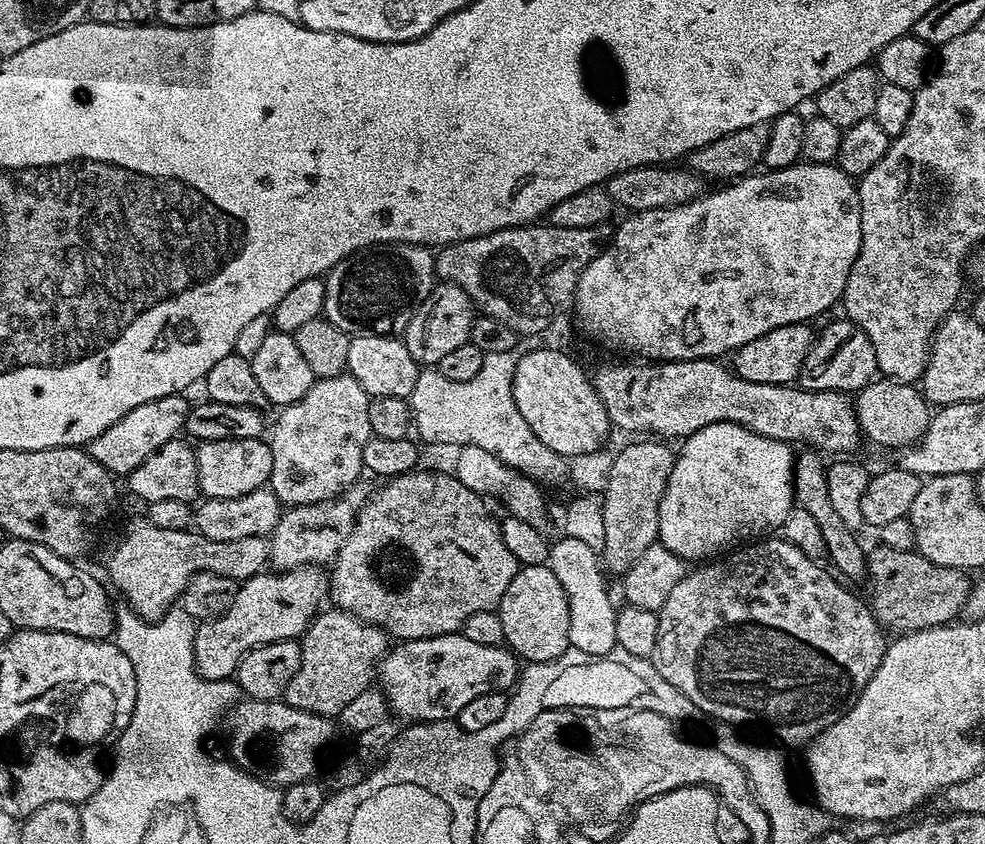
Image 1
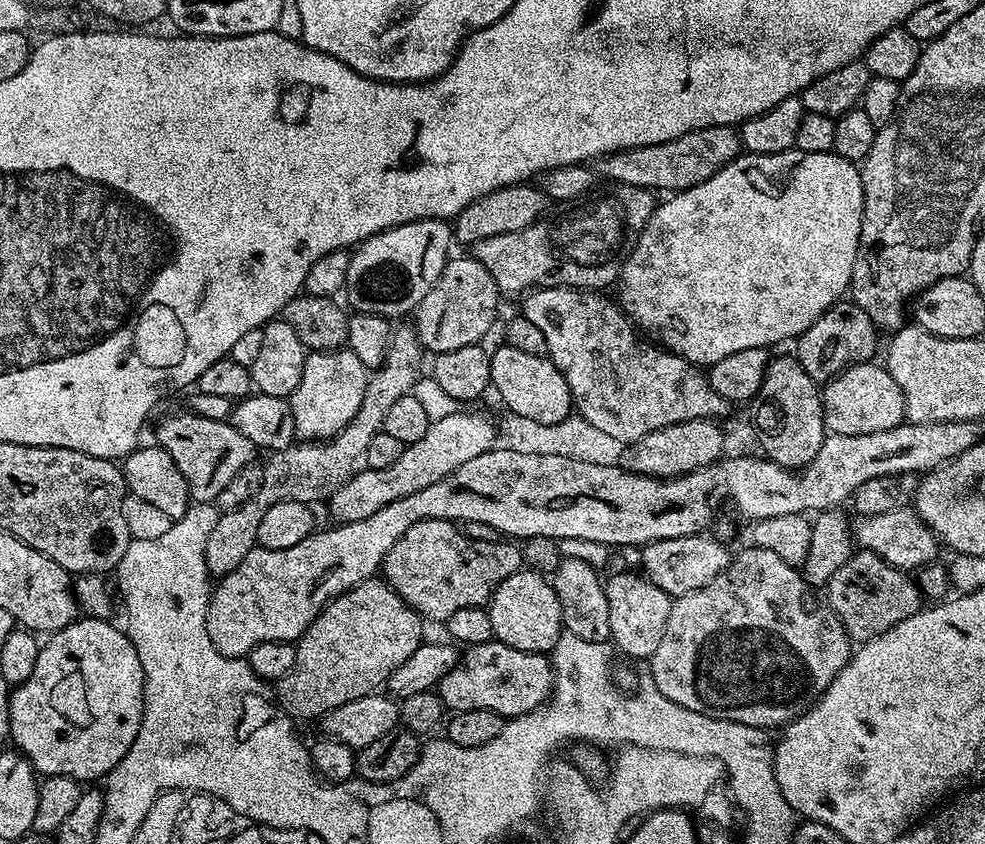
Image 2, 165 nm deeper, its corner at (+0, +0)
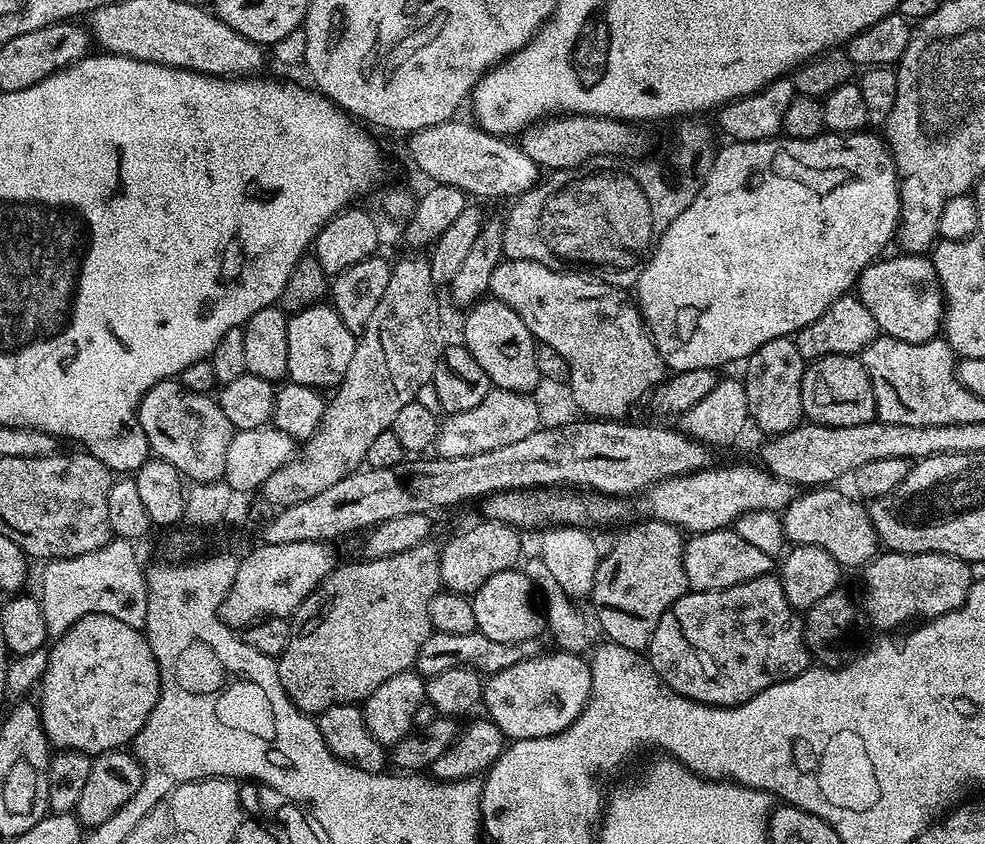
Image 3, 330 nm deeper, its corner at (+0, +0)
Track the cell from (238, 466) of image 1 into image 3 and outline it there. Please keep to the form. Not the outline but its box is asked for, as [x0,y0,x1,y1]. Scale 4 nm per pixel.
[138,378,234,484]

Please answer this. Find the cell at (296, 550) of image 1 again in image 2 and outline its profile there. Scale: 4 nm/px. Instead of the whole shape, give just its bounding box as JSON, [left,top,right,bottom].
[326,410,497,525]

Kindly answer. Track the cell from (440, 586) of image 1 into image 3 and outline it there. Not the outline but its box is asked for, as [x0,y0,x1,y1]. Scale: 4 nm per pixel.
[440,518,521,592]

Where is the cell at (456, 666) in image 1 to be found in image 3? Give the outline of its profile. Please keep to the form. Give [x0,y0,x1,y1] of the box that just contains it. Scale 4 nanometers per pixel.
[482,650,592,741]

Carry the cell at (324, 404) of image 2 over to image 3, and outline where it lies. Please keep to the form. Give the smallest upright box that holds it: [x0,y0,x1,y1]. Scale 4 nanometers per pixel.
[286,302,358,390]

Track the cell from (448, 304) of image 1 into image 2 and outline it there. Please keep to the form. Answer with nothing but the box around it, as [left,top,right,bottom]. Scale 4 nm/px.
[414,254,502,354]

